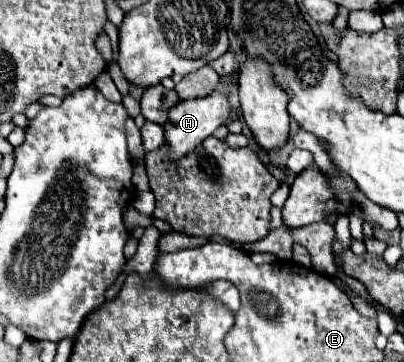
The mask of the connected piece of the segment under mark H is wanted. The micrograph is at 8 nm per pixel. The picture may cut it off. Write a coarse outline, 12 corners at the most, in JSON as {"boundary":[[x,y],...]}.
{"boundary":[[222,92],[168,110],[164,144],[180,160],[226,122]]}

